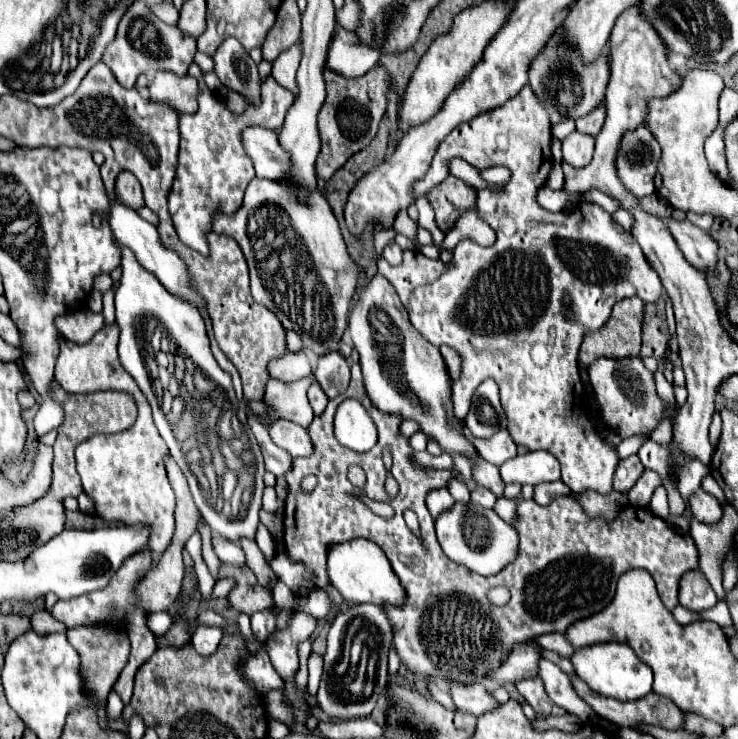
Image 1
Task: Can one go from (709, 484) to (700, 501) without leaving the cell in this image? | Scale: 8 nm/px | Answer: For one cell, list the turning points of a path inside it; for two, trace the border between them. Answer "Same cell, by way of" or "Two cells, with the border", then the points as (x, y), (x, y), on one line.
Two cells, with the border (701, 487), (703, 488), (703, 490), (709, 491), (713, 496), (715, 496), (715, 498), (717, 498), (717, 500), (722, 505)

